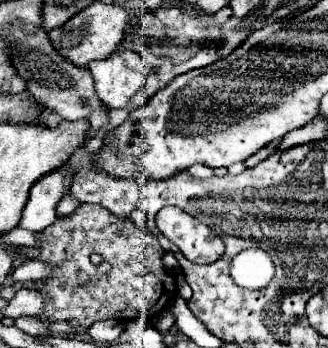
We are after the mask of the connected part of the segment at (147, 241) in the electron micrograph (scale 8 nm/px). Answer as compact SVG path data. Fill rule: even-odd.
M80 204L70 216L56 218L52 226L36 234L38 248L16 248L20 254L28 256L28 260L42 260L52 266L52 274L42 280L40 292L46 296L46 304L42 308L42 314L38 318L42 320L76 320L80 328L88 328L98 320L134 320L140 316L154 316L166 310L172 304L172 298L176 298L176 280L174 274L170 274L162 262L164 250L158 244L158 240L146 230L138 228L130 218L116 218L112 212L104 210L100 204ZM96 252L104 260L100 266L94 266L90 262L90 254Z

